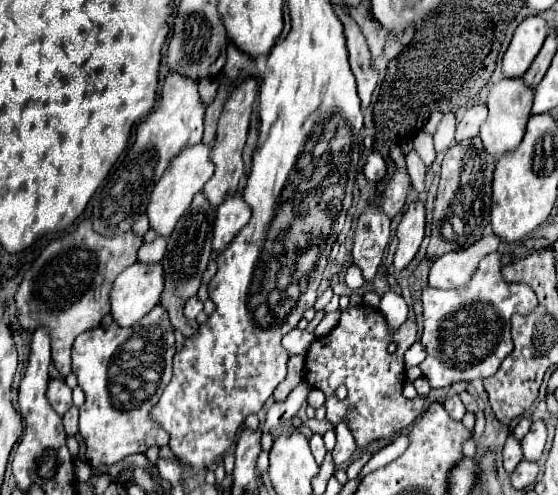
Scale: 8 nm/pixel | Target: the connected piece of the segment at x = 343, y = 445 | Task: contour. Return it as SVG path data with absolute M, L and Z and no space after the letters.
M341 422L335 428L335 434L337 434L337 444L335 444L331 454L333 454L333 464L339 466L339 464L347 462L353 456L357 446L355 446L355 438L353 438L353 434L351 434L351 430L349 430L349 426L345 422Z

